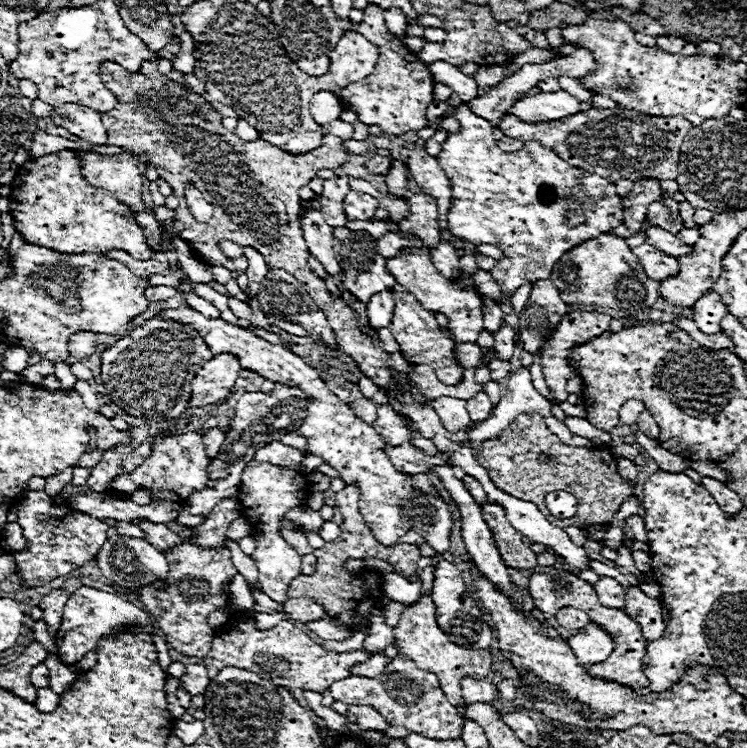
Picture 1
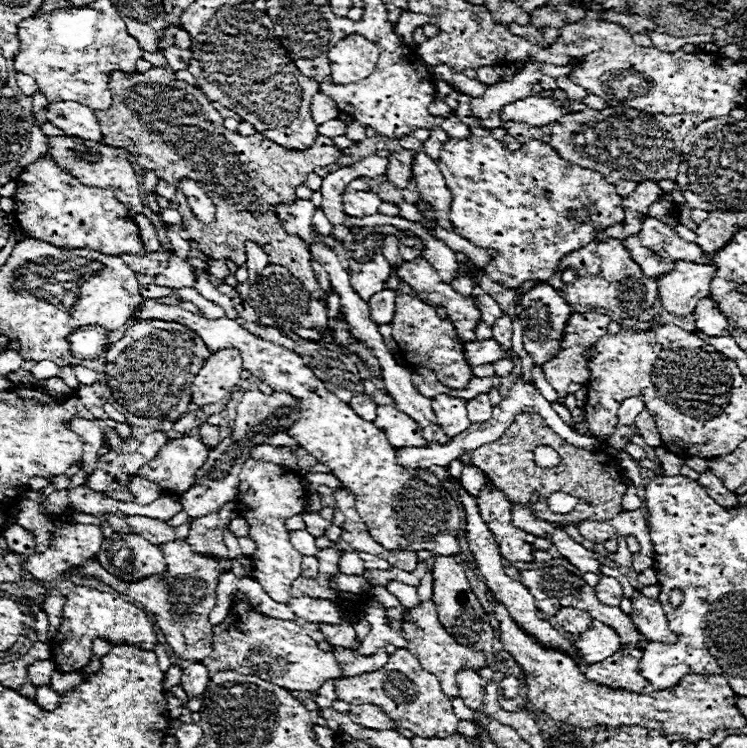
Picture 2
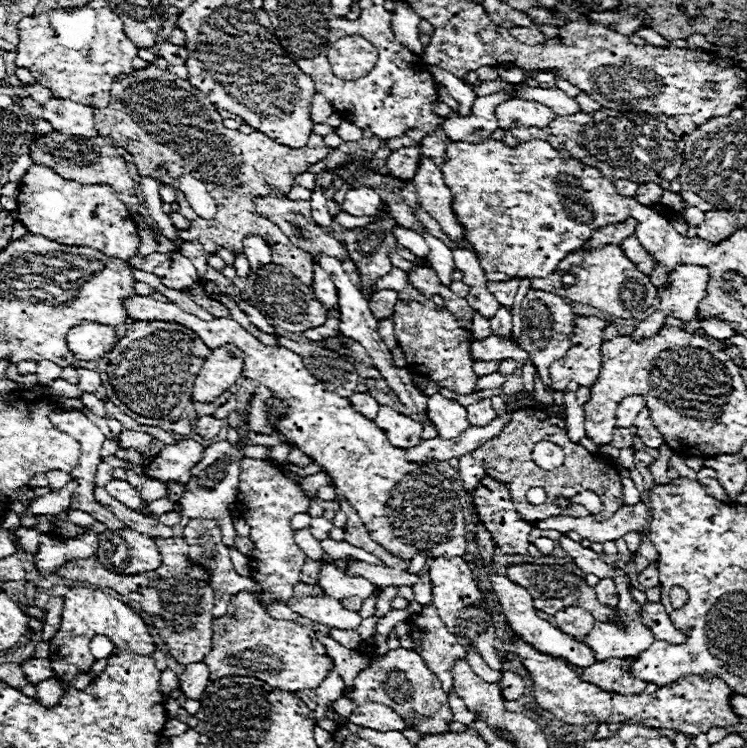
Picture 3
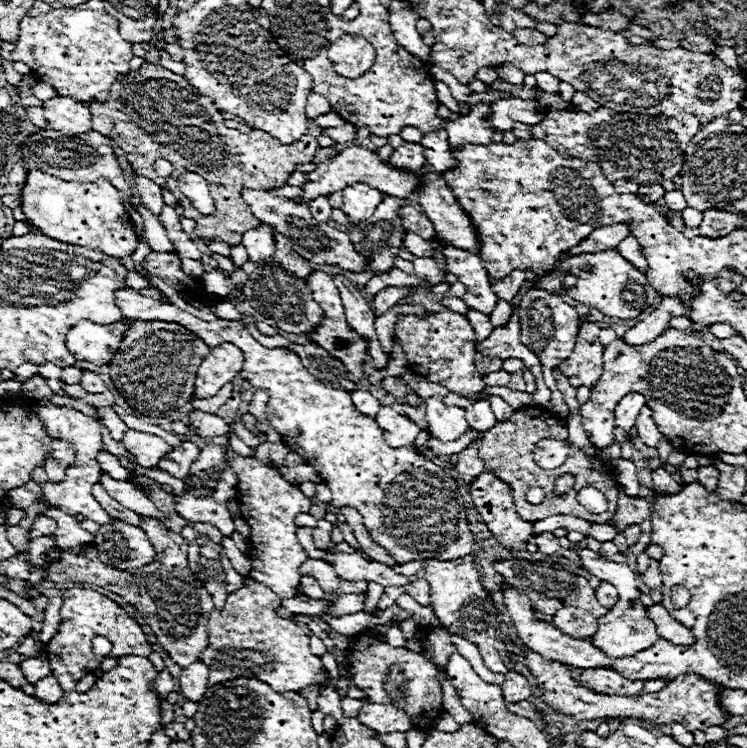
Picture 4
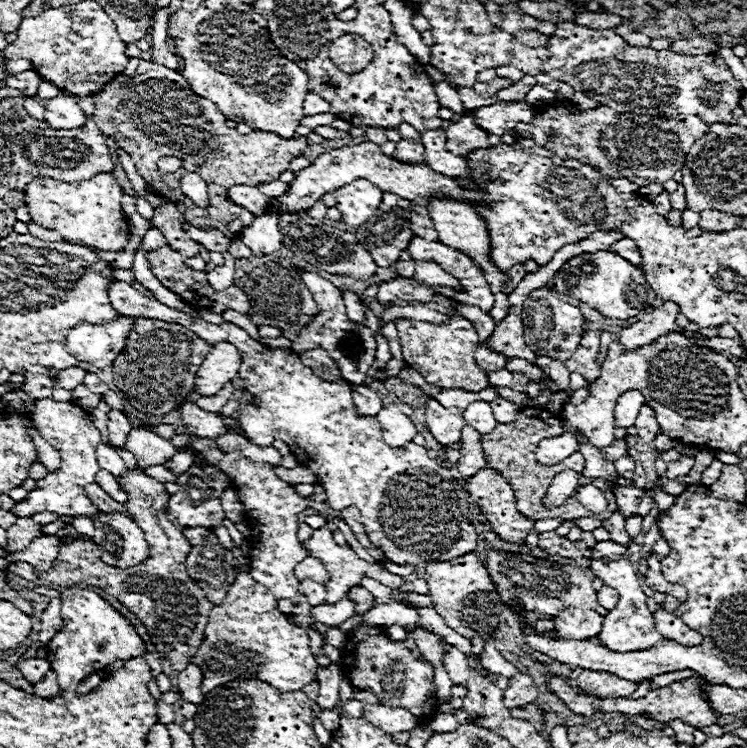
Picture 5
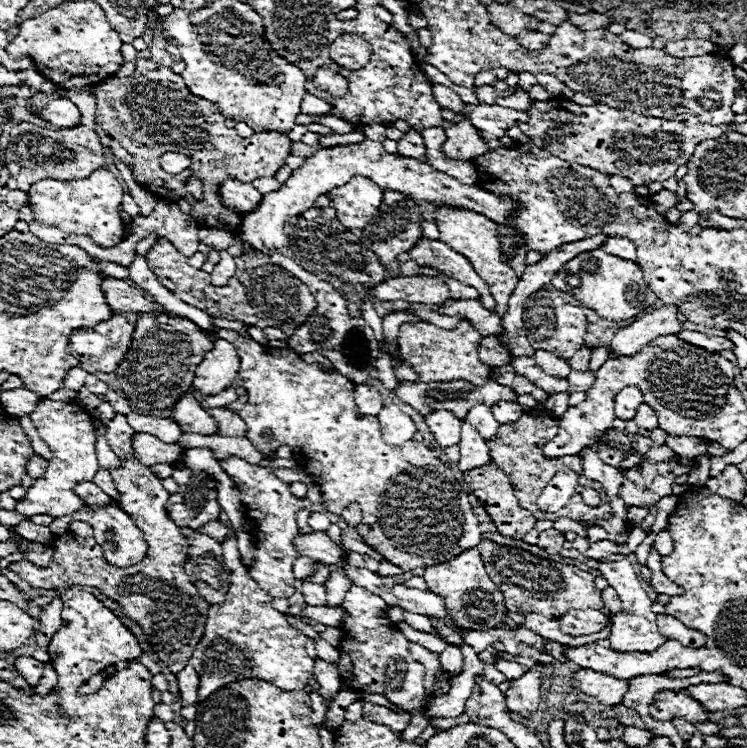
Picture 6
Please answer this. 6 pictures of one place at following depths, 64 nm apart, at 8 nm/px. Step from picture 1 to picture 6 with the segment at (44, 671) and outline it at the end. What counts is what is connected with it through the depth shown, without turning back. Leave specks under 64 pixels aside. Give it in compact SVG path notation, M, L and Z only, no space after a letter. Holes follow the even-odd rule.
M20 656L16 658L16 670L24 676L24 680L28 680L28 684L36 686L38 680L42 678L42 672L44 672L44 662L38 662L34 658L26 658L26 656Z

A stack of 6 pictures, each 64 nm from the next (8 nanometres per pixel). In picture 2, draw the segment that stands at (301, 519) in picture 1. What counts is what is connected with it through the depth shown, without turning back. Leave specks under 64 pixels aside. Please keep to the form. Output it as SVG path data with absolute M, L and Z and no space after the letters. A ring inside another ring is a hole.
M302 512L302 520L306 524L306 530L312 536L322 536L324 530L328 528L328 524L332 524L330 520L324 520L320 514L314 514L314 512Z

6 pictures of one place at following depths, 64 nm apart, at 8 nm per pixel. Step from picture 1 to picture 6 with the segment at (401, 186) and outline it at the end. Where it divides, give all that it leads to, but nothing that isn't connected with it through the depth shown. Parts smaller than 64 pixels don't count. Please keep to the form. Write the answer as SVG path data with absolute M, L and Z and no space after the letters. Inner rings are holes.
M410 130L398 140L398 156L412 156L416 160L424 160L424 150L424 140L416 130Z

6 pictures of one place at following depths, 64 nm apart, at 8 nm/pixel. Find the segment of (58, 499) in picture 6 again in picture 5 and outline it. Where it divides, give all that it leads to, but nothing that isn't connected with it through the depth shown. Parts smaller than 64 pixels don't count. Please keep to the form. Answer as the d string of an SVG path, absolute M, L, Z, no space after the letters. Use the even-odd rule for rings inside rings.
M52 398L34 402L32 420L36 422L40 436L60 452L62 468L58 474L48 474L44 480L36 480L36 490L32 490L28 498L24 502L18 502L10 512L16 514L18 518L24 518L24 516L32 516L32 514L48 510L48 512L56 512L62 516L96 520L96 516L100 516L100 510L88 500L88 496L84 496L84 486L94 482L100 470L96 462L96 448L100 444L98 428L94 428L94 440L90 438L76 440L76 404L56 402Z

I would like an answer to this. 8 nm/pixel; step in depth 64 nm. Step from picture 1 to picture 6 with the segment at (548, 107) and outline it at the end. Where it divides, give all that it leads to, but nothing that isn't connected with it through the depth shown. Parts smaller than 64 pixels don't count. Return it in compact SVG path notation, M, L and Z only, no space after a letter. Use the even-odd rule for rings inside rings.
M466 104L462 114L482 132L482 138L486 142L490 142L492 138L502 138L502 136L506 136L506 130L510 126L530 120L528 112L498 106L498 104L492 104L492 106L488 106L488 104L480 104L480 106Z

